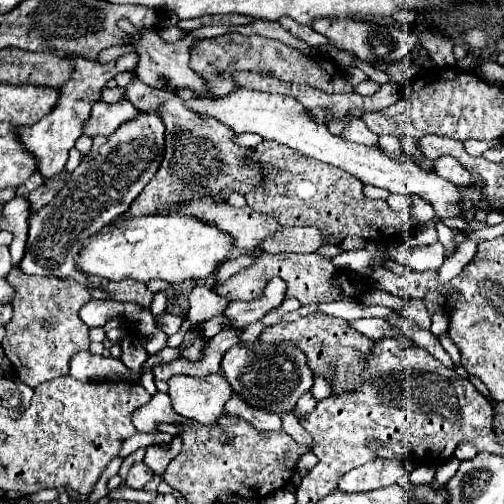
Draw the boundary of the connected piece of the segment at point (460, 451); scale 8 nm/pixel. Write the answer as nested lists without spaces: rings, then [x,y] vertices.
[[[463,442],[463,444],[455,450],[455,458],[459,458],[459,460],[470,460],[474,458],[476,454],[476,448],[470,442]]]

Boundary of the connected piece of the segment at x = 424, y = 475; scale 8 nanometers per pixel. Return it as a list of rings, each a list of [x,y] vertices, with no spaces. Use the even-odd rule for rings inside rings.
[[[417,466],[411,474],[409,474],[409,482],[415,484],[431,484],[435,476],[435,470],[431,466]]]

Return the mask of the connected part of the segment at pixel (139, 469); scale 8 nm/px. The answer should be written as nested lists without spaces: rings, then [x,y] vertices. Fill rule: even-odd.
[[[135,462],[129,470],[125,484],[131,488],[143,488],[149,480],[153,480],[153,476],[155,476],[155,472],[145,462]]]

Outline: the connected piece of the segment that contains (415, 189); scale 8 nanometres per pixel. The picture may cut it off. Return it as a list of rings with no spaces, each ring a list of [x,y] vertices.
[[[241,88],[237,92],[231,92],[229,96],[223,96],[223,98],[213,98],[213,100],[195,98],[195,100],[187,100],[185,104],[203,116],[213,116],[213,118],[221,120],[223,124],[237,130],[239,134],[241,132],[255,132],[263,140],[275,140],[283,146],[289,146],[297,152],[307,154],[309,158],[337,166],[337,168],[357,176],[363,184],[373,184],[373,186],[385,188],[389,192],[407,194],[407,196],[417,194],[435,208],[439,220],[461,216],[461,212],[463,212],[463,208],[457,206],[457,202],[461,202],[461,194],[459,194],[457,186],[439,178],[435,172],[427,172],[427,170],[419,168],[415,162],[391,160],[379,148],[367,148],[361,144],[347,142],[341,136],[333,136],[325,124],[317,124],[315,120],[311,120],[307,116],[305,106],[301,106],[291,96],[265,94],[265,92]]]

